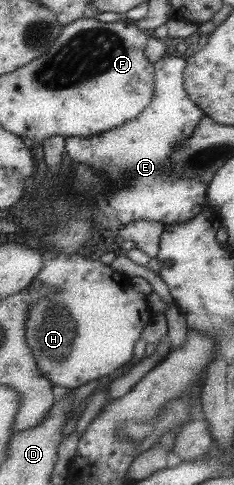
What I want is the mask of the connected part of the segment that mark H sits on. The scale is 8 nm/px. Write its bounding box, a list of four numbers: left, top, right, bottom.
[28,251,154,389]

